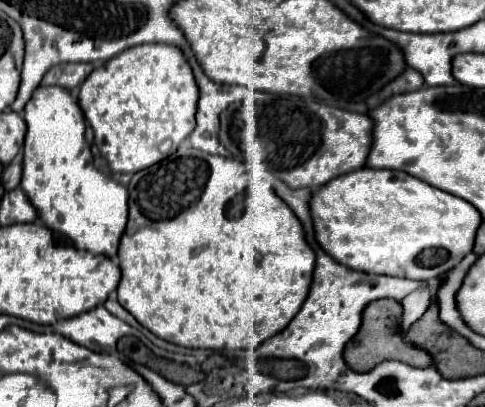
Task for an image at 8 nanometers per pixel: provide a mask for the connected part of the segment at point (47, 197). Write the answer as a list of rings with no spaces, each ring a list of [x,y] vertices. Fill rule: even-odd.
[[[39,86],[23,110],[27,122],[27,136],[23,148],[23,176],[21,188],[35,206],[39,220],[49,228],[65,234],[77,250],[91,254],[117,256],[119,238],[127,224],[127,188],[105,176],[93,166],[91,148],[85,142],[85,118],[73,96],[61,86]]]

